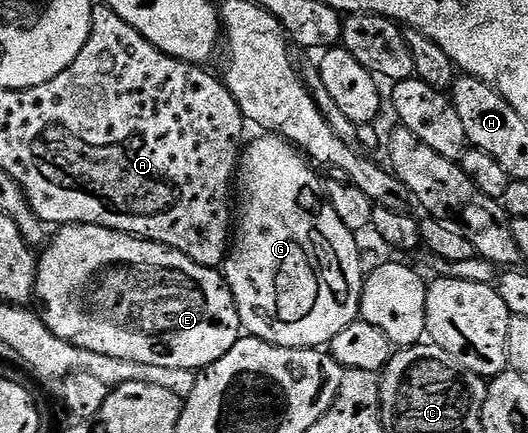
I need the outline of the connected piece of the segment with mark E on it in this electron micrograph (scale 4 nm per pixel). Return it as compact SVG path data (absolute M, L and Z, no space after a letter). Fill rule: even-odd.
M63 224L55 232L58 233L55 236L53 233L49 237L48 243L41 249L40 255L37 257L34 294L43 322L60 338L72 342L78 348L96 350L96 354L104 354L110 358L128 358L128 362L145 362L152 366L176 366L177 368L205 370L210 364L224 358L224 354L228 354L228 350L232 350L234 343L243 335L244 329L240 322L240 314L236 310L236 302L219 269L205 268L192 262L192 258L180 254L174 248L165 248L163 244L154 244L151 240L130 236L126 232L117 232L99 224Z

